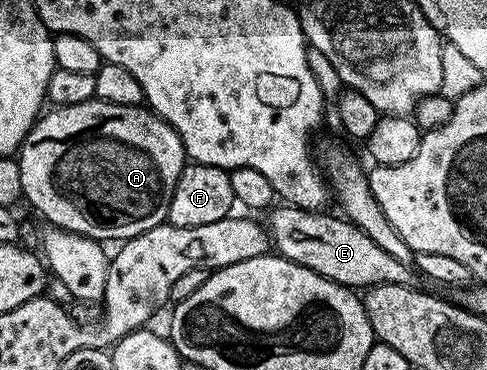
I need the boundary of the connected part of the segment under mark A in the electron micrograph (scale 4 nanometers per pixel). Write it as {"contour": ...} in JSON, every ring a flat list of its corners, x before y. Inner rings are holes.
{"contour":[[95,98,78,106,56,106,48,111,32,125,20,145,18,163,23,199,28,199,49,225,99,242,123,242,167,221,168,205,186,157,184,143,166,121,147,106,118,106]]}

